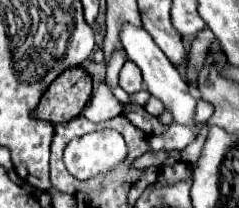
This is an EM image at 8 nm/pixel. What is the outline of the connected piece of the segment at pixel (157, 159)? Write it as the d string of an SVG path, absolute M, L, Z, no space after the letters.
M161 151L161 153L145 153L141 155L139 159L133 161L133 167L139 167L139 169L145 169L149 165L157 165L157 167L163 167L163 165L173 165L177 163L181 157L177 151Z

